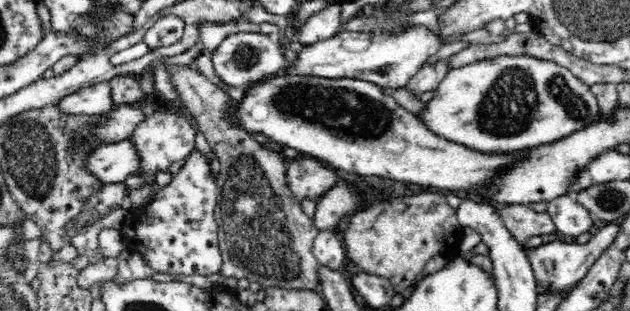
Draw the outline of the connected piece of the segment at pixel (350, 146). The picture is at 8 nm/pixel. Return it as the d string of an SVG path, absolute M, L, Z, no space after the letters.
M278 75L274 79L246 88L242 100L233 100L227 121L233 121L239 129L250 135L262 134L270 137L272 143L279 148L293 148L300 157L318 160L350 174L378 175L406 183L443 187L456 194L472 187L482 187L490 181L492 175L500 173L517 159L514 154L483 155L441 138L429 131L414 114L398 106L398 102L386 95L382 88L358 79Z

